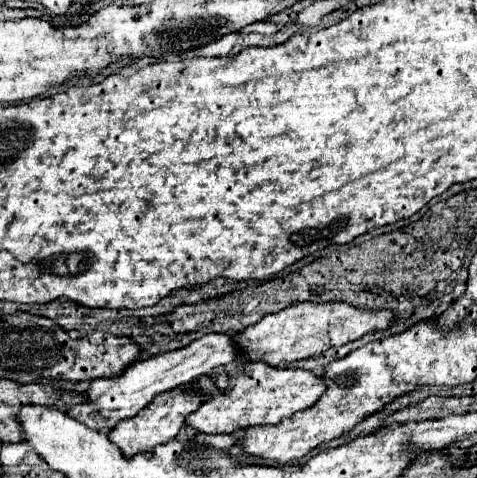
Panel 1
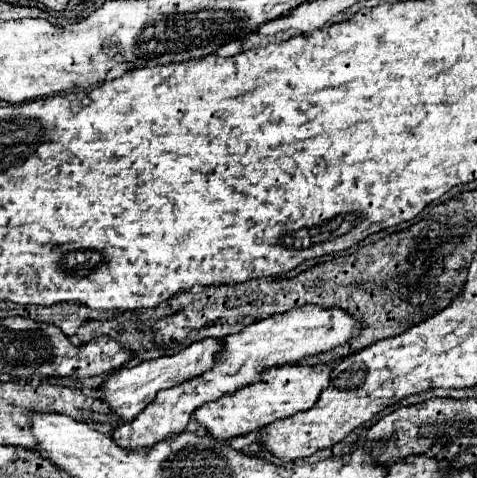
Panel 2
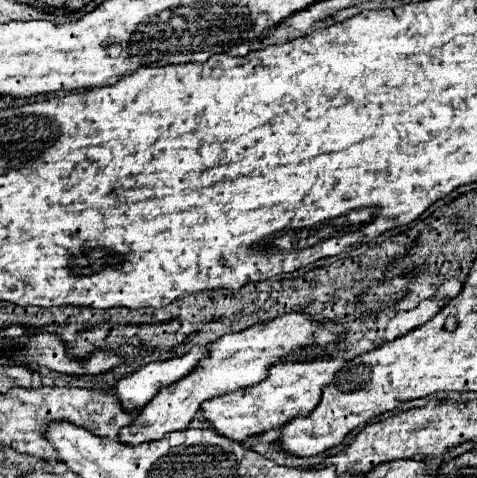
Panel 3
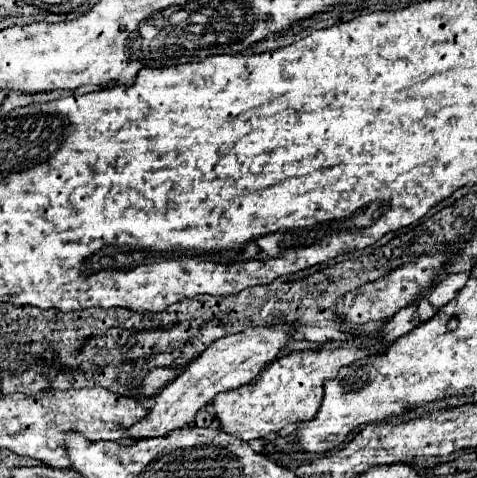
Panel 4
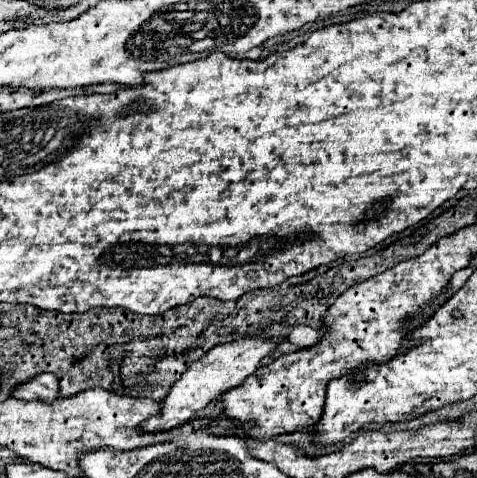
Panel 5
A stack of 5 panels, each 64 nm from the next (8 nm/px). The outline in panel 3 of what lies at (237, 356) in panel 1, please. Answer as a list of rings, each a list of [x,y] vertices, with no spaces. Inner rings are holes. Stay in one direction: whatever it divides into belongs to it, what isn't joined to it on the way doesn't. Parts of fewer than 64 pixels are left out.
[[[194,346],[186,356],[182,358],[172,358],[164,362],[152,362],[134,374],[122,378],[114,394],[120,398],[122,406],[130,412],[142,410],[160,388],[166,388],[168,384],[174,384],[176,380],[184,378],[194,370],[194,366],[208,354],[206,346]]]

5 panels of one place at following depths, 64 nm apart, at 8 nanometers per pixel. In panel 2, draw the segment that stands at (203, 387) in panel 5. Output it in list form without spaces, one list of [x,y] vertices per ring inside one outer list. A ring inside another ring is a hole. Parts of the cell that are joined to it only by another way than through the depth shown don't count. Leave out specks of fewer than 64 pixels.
[[[312,304],[254,322],[242,332],[230,334],[222,340],[224,356],[220,356],[220,364],[216,364],[216,368],[204,372],[204,376],[196,376],[196,380],[188,380],[188,384],[180,384],[176,388],[166,388],[164,392],[160,392],[160,396],[156,396],[156,400],[152,400],[152,404],[148,404],[148,408],[144,408],[144,412],[140,412],[140,416],[132,420],[132,424],[120,424],[114,430],[112,438],[118,446],[126,450],[150,448],[172,434],[184,432],[192,418],[192,412],[202,404],[258,382],[262,372],[272,366],[294,364],[306,356],[342,346],[360,330],[362,326],[348,312],[340,308],[326,310]]]

